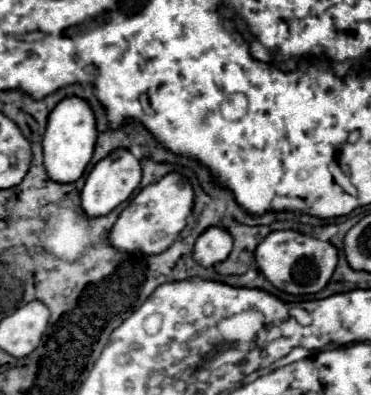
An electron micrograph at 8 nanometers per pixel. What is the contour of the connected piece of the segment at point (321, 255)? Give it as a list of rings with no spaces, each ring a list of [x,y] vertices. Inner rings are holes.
[[[287,229],[287,231],[273,231],[267,235],[267,241],[261,241],[255,259],[259,265],[259,271],[281,291],[291,295],[311,295],[321,291],[327,281],[331,279],[339,255],[333,243],[319,241],[315,237],[303,235],[299,231]]]

